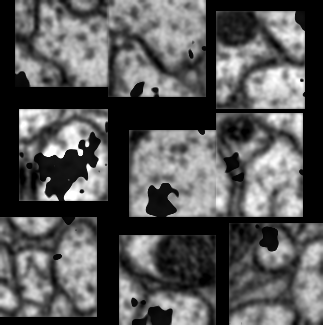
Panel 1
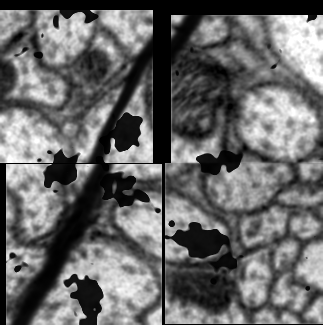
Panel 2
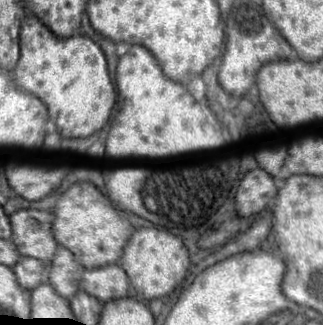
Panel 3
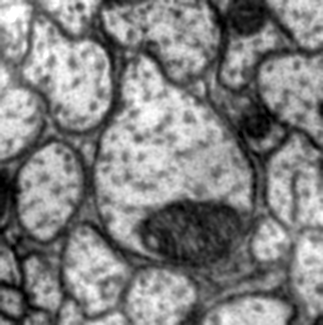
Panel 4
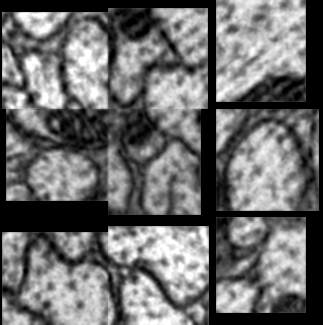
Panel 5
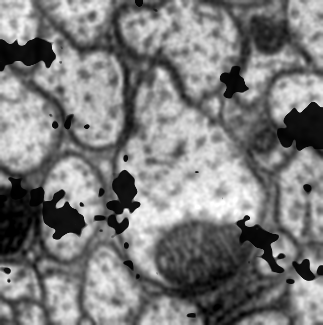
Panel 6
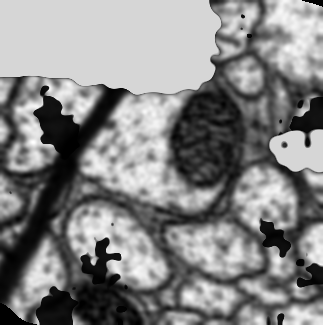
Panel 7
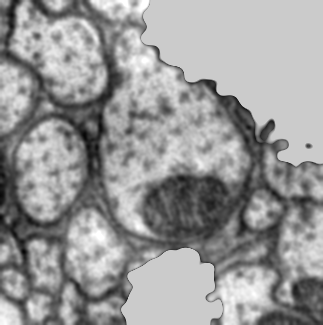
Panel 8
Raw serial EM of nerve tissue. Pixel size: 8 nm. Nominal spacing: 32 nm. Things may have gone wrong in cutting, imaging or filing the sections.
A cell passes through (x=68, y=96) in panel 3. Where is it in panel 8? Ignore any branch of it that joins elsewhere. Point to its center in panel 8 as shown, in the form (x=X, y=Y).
(x=68, y=51)

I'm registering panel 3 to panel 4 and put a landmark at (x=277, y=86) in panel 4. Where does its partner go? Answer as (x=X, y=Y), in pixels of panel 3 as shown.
(x=281, y=94)

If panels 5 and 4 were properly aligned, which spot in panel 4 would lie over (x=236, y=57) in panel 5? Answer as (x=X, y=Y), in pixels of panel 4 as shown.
(x=142, y=167)

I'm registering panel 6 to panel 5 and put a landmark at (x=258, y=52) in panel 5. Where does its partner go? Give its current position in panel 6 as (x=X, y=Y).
(x=176, y=186)

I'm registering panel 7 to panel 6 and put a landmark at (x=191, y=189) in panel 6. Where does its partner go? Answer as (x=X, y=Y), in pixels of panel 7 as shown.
(x=147, y=124)

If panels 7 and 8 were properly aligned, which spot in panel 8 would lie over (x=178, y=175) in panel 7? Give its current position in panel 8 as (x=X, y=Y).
(x=143, y=198)

